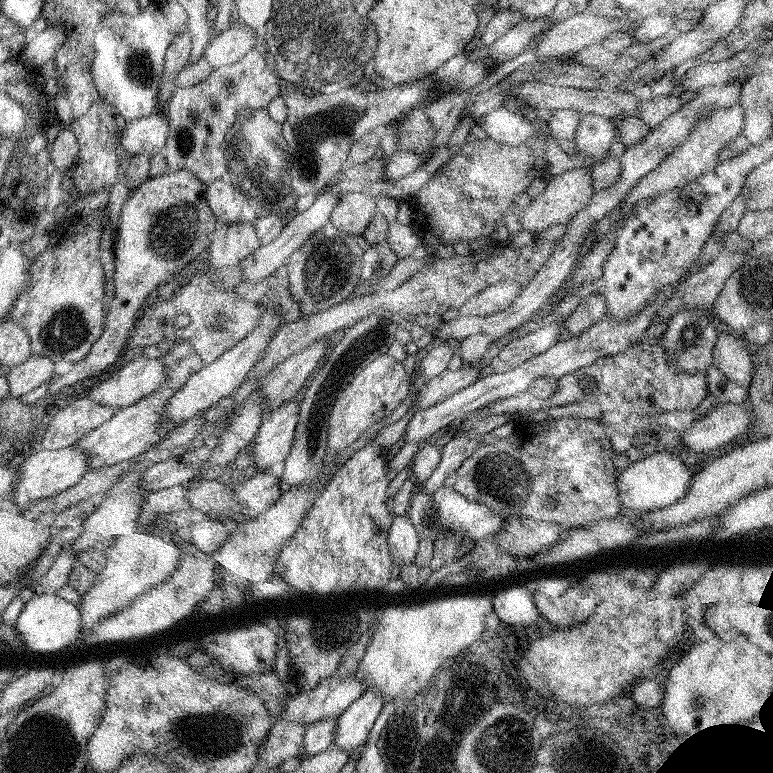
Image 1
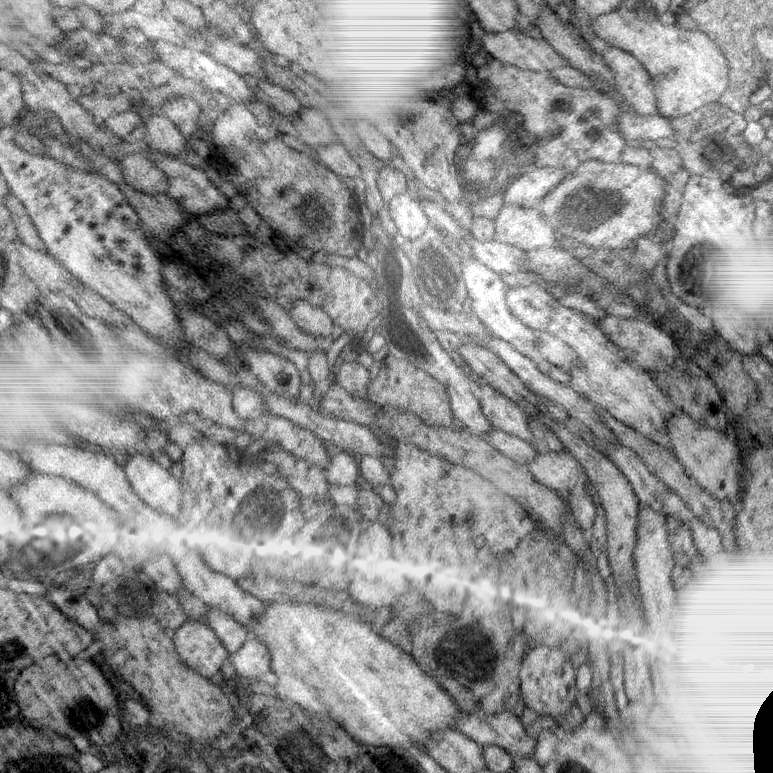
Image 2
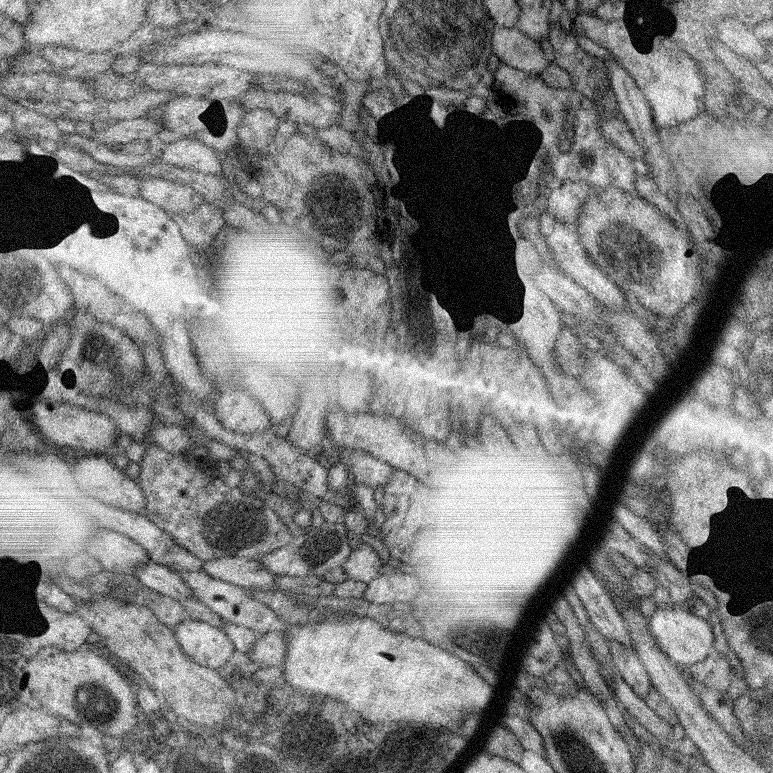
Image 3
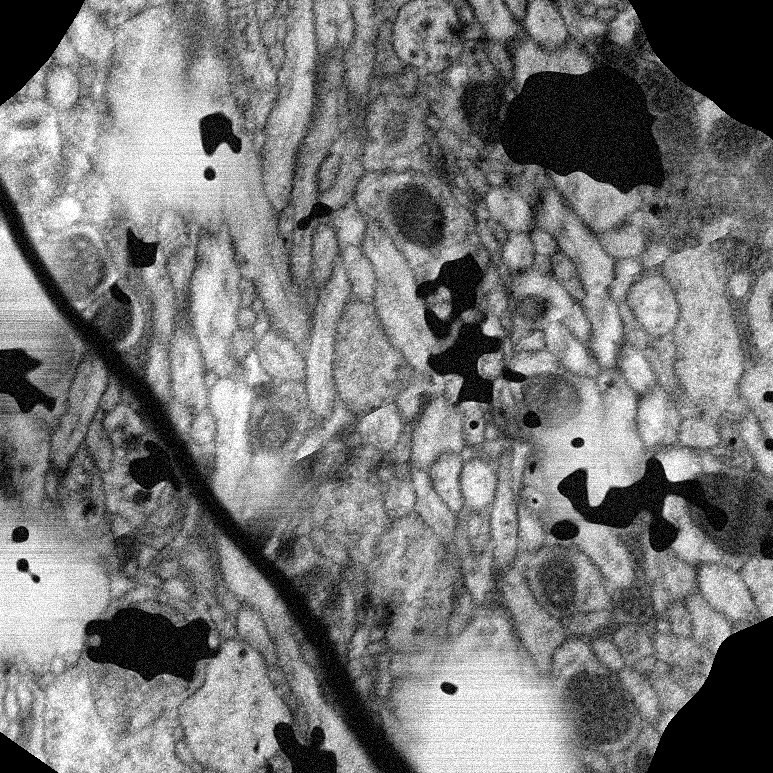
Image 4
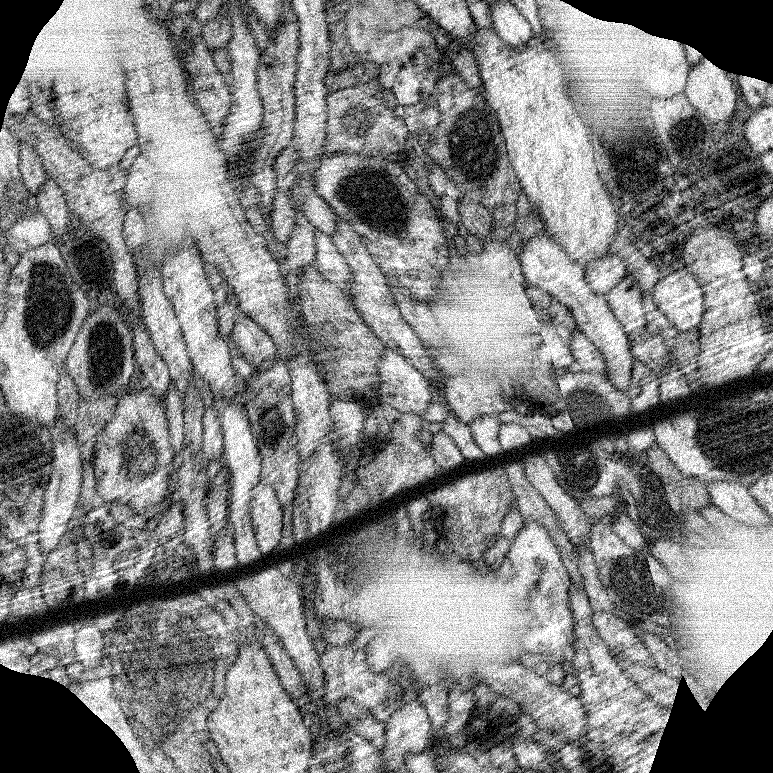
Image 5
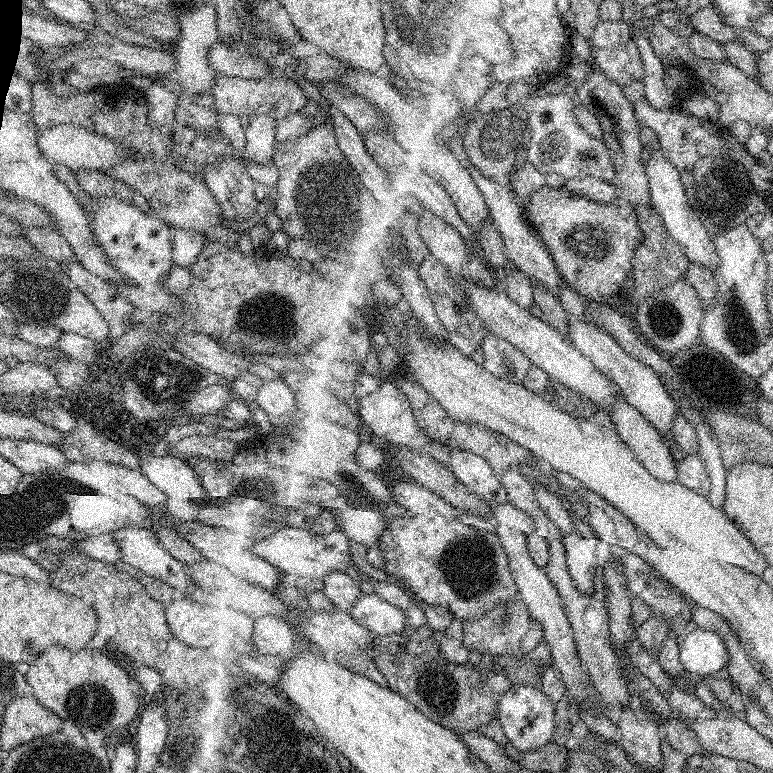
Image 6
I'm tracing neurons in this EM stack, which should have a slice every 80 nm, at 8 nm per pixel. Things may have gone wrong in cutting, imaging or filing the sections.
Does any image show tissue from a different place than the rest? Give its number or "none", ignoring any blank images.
none

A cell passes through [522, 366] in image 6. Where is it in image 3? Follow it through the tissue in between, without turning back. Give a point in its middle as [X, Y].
[510, 366]

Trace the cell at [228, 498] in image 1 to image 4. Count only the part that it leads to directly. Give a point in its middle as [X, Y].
[351, 226]

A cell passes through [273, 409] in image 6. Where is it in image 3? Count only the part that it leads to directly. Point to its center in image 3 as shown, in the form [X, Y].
[238, 412]

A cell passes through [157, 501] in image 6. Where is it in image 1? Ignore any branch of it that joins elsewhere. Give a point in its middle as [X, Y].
[657, 481]

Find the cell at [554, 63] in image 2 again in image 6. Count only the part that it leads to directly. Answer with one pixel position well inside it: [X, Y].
[488, 39]

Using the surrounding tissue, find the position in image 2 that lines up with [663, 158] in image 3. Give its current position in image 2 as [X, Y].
[661, 134]

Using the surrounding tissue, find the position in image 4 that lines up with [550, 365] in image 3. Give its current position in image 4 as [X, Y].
[247, 345]

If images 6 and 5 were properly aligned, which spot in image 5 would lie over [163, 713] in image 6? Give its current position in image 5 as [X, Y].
[752, 231]

